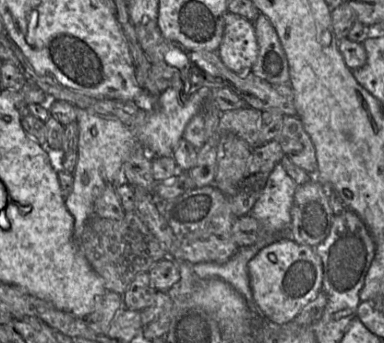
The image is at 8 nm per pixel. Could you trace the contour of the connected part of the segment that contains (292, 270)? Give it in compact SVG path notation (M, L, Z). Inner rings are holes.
M280 237L264 246L248 263L250 288L260 313L276 324L292 321L322 291L323 267L315 248Z

